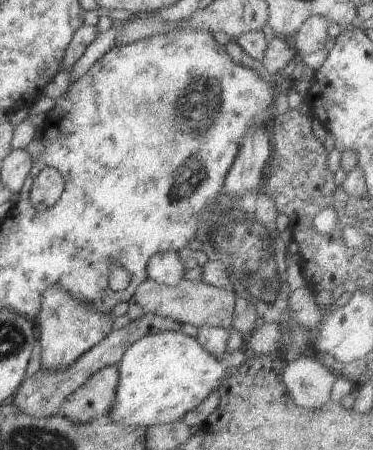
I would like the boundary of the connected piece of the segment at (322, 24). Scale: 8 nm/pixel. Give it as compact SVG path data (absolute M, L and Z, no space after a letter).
M311 16L296 33L293 46L299 55L314 53L324 48L330 38L327 33L329 22L324 17Z

